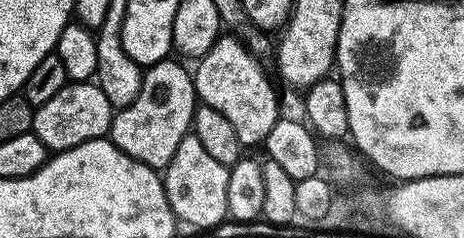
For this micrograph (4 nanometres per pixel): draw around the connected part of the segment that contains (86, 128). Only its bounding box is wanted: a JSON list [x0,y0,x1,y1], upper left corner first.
[32,81,114,151]

